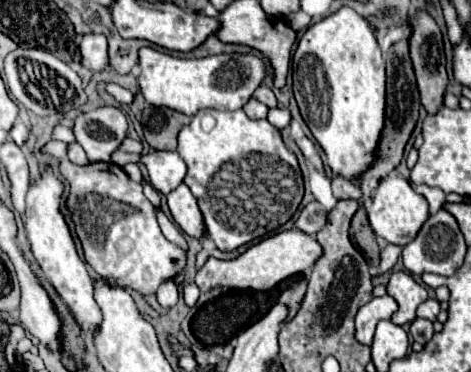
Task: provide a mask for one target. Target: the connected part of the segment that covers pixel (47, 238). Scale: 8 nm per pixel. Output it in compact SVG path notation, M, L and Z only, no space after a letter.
M45 169L27 193L25 233L31 243L35 261L39 263L41 271L45 273L49 283L55 287L59 297L65 301L65 305L73 313L75 321L81 327L89 327L93 333L97 333L97 327L101 323L101 311L93 299L95 289L93 289L93 281L87 273L85 261L77 255L75 243L73 243L67 223L65 223L65 217L61 215L61 205L63 205L61 195L63 195L63 183L49 169Z

